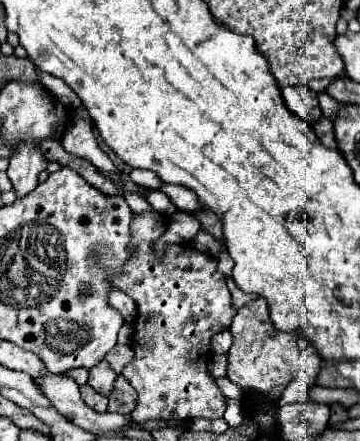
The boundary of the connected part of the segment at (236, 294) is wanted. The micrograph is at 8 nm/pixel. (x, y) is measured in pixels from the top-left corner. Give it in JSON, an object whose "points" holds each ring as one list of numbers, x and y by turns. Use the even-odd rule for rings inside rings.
{"points":[[232,277,228,279,228,289,230,289,230,293,232,293,232,299,234,299,234,305,236,305,236,307,242,307,244,303,252,301,252,297,256,297,256,295,252,295,252,293,240,291,240,289,236,287,236,283,232,283]]}

